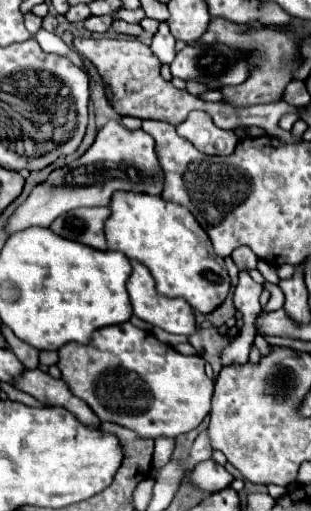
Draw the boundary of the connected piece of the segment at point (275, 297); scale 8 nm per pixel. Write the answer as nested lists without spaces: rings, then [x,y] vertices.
[[[269,282],[265,284],[265,288],[271,292],[271,298],[269,298],[267,306],[263,308],[263,312],[275,312],[275,310],[283,308],[283,304],[285,304],[285,294],[283,294],[283,290],[279,290],[279,286],[269,284]]]

